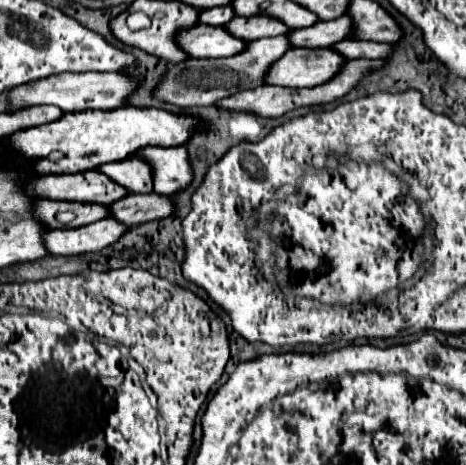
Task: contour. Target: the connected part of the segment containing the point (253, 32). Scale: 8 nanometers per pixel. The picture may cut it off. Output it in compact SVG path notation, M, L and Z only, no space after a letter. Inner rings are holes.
M236 16L230 24L226 24L226 28L234 36L238 36L246 42L290 32L290 28L286 28L286 24L282 24L282 20L274 20L272 16L248 16L248 18Z

